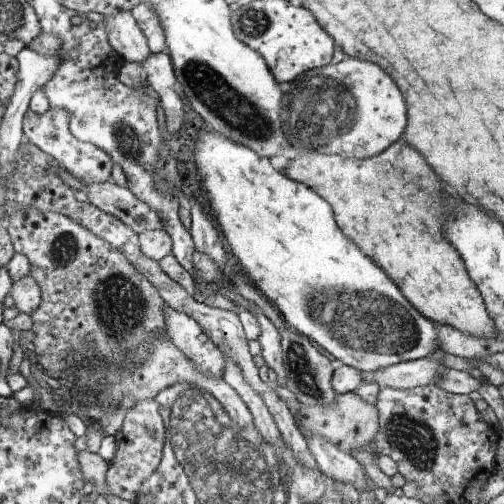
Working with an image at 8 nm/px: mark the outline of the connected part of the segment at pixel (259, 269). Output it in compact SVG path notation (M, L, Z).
M208 126L198 130L196 136L196 148L194 148L194 160L196 160L196 168L198 168L198 176L202 178L202 190L208 194L208 202L214 210L214 216L222 228L222 234L226 237L228 248L240 262L240 266L244 268L246 277L250 283L255 285L260 292L271 302L282 319L286 320L292 328L296 328L301 335L306 336L320 348L324 348L328 354L332 354L334 358L342 360L345 365L354 367L359 371L377 371L378 369L389 367L402 361L413 361L428 357L429 352L438 350L439 344L437 341L436 324L430 319L422 316L417 308L403 292L398 290L398 286L384 274L382 268L378 268L368 256L364 256L352 240L348 240L348 236L343 232L342 228L337 224L336 217L333 213L333 207L326 199L322 198L319 193L308 188L305 184L293 181L289 177L276 171L268 157L261 157L253 149L246 145L235 143L234 140L227 136L220 136L217 130Z

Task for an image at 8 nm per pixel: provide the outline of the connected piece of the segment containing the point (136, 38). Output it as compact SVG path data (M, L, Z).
M118 11L116 15L104 18L110 46L121 53L126 62L140 62L148 58L151 50L131 11Z

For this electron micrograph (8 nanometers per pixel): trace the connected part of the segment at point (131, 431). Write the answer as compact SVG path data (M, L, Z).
M144 399L130 408L125 415L122 427L115 434L117 451L107 469L105 479L108 492L128 502L136 503L137 496L146 479L157 471L161 463L164 446L164 423L158 401Z

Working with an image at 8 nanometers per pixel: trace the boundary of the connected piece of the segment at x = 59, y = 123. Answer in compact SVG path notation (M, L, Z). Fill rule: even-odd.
M48 109L44 114L27 112L22 120L24 137L45 153L54 157L58 164L74 175L84 185L105 183L111 180L112 157L98 145L78 140L69 128L69 114L65 110Z

